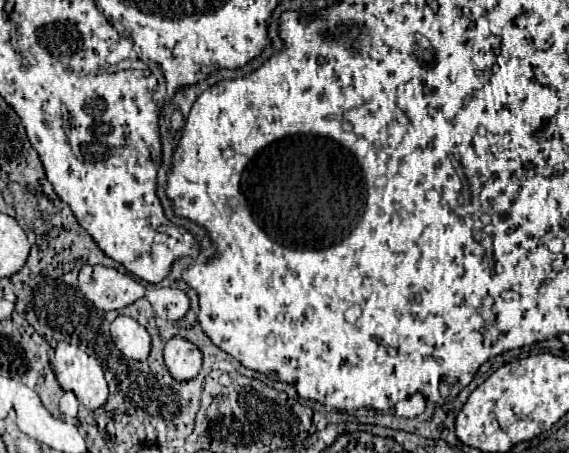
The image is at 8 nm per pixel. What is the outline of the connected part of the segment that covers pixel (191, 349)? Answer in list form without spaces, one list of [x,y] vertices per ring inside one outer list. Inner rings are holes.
[[[171,337],[165,345],[165,363],[175,379],[193,379],[201,371],[203,353],[183,337]]]

